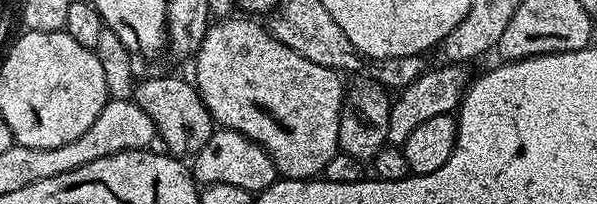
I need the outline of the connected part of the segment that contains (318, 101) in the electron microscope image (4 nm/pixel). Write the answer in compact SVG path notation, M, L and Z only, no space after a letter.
M228 16L212 21L203 43L193 55L193 85L212 119L222 129L241 132L265 148L283 178L314 179L322 175L325 164L340 153L339 113L345 93L345 85L339 79L342 78L340 71L313 64L313 60L305 60L305 56L297 56L293 48L285 48L281 40L274 38L266 25L258 26L255 22L258 21L247 16Z

